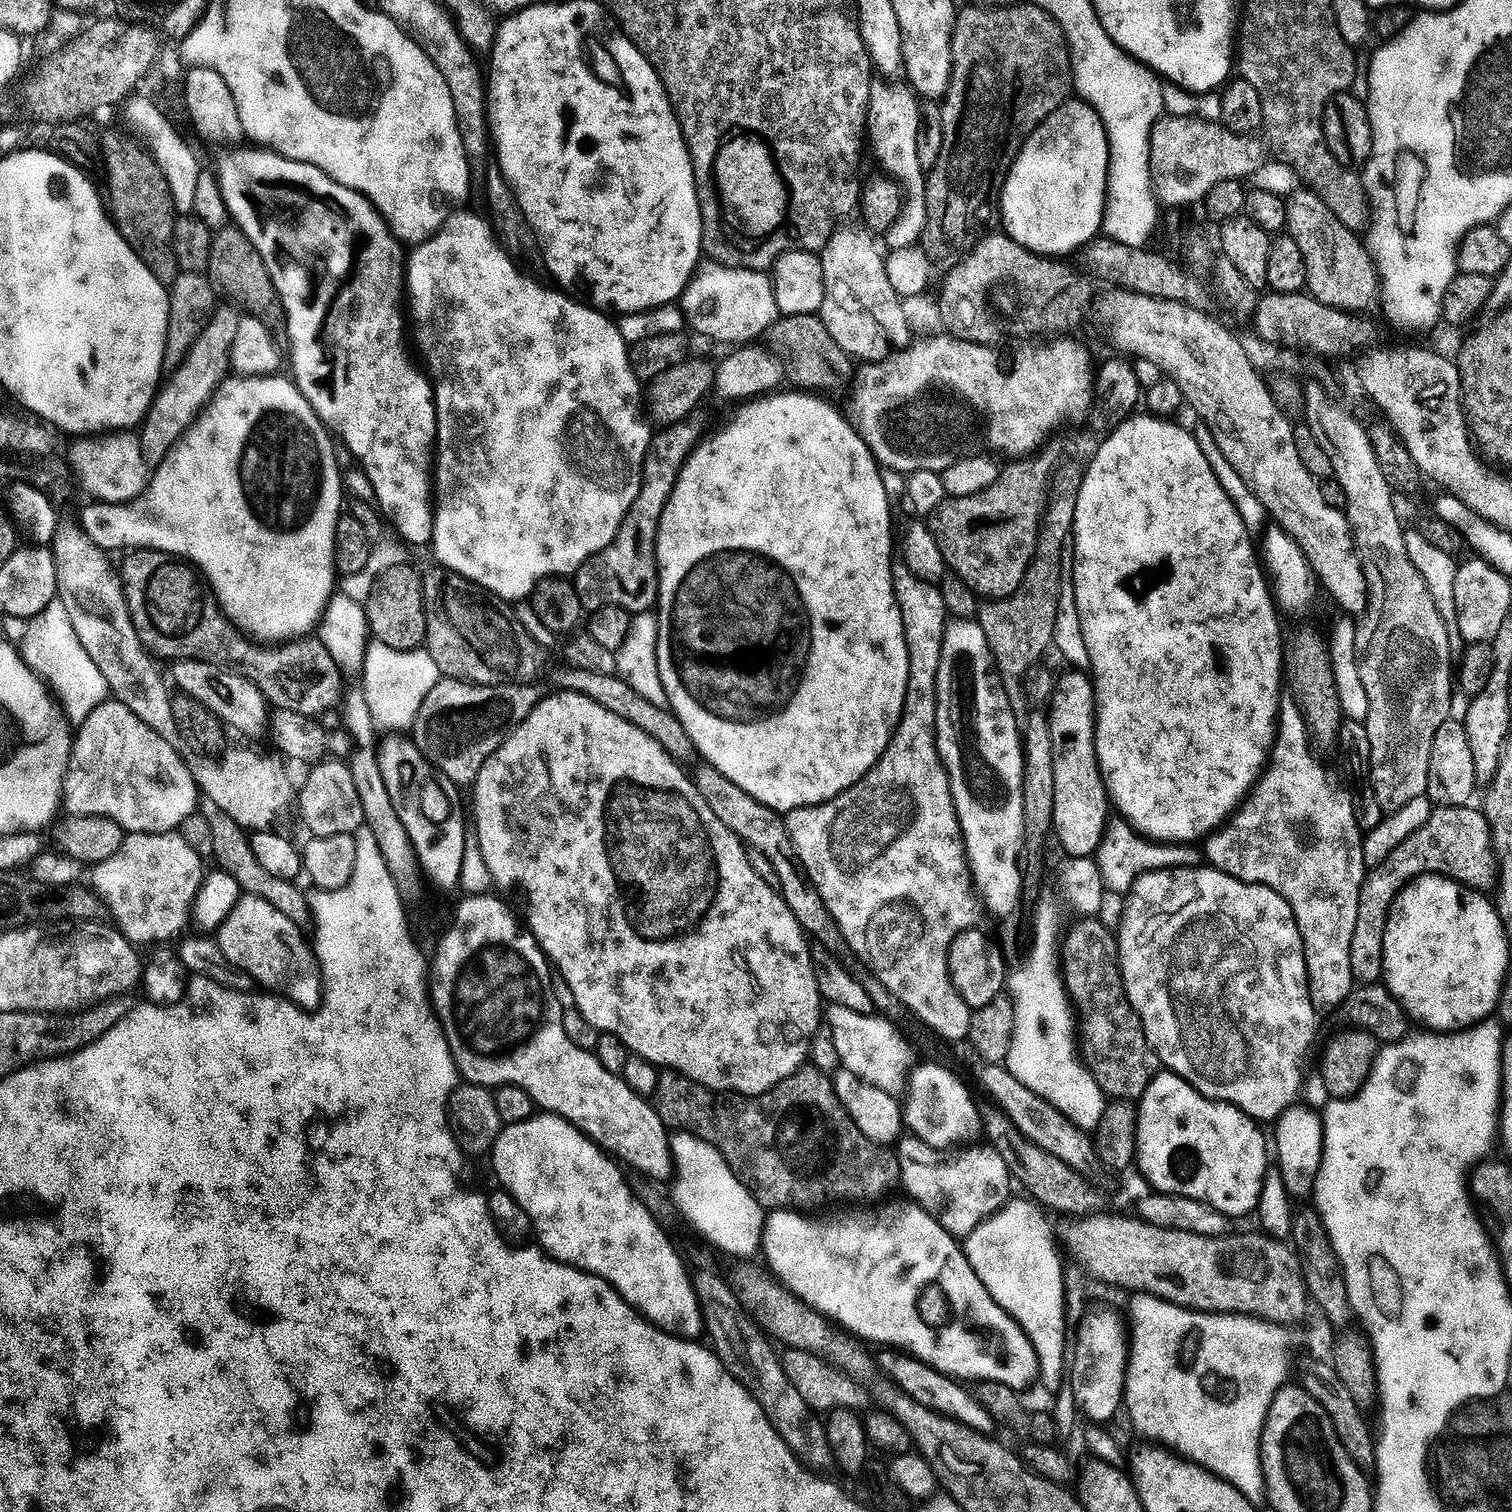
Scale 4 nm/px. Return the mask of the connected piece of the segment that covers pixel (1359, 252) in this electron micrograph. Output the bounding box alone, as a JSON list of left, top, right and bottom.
[1287,188,1380,314]

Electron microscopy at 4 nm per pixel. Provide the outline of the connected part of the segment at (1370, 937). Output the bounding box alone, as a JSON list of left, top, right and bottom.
[1350,806,1498,985]

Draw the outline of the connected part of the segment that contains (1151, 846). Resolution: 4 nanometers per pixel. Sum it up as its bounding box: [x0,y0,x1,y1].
[1094,818,1206,893]

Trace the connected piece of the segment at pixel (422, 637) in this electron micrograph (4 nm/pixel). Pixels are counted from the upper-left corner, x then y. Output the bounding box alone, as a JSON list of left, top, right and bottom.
[364,563,428,652]

